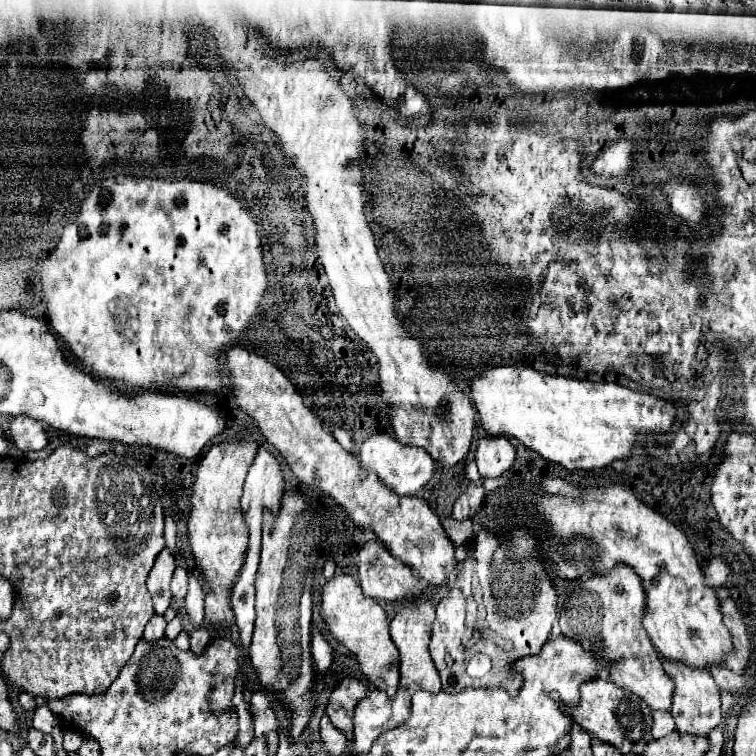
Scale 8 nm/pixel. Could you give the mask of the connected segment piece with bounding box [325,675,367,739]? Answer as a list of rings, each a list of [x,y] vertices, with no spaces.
[[[345,675],[331,691],[325,711],[333,725],[337,725],[347,739],[353,739],[353,709],[367,695],[367,685],[359,677]]]

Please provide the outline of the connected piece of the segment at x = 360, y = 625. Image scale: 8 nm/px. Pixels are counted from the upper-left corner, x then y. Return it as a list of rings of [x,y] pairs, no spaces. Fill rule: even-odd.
[[[339,573],[325,583],[321,597],[321,615],[325,623],[331,627],[333,637],[341,641],[347,649],[351,649],[351,653],[357,657],[363,673],[379,689],[393,697],[399,685],[399,653],[393,639],[389,637],[389,619],[383,607],[375,599],[369,599],[351,575]]]

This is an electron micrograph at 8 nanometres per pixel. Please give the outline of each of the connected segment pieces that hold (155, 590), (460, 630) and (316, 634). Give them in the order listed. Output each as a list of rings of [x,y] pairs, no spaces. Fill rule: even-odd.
[[[163,549],[159,555],[157,555],[157,561],[149,573],[149,579],[147,579],[147,589],[153,597],[153,605],[155,605],[155,613],[165,613],[165,609],[169,607],[171,603],[171,591],[169,591],[169,579],[171,579],[171,573],[173,573],[173,567],[175,567],[175,561],[173,561],[173,555]]]
[[[447,587],[447,595],[437,603],[437,617],[433,621],[431,629],[431,639],[429,639],[429,653],[431,659],[441,675],[443,689],[447,693],[457,693],[463,687],[493,687],[493,685],[503,685],[507,691],[517,691],[517,677],[509,673],[509,667],[499,667],[499,671],[489,671],[485,677],[471,677],[467,673],[467,663],[475,653],[475,631],[483,631],[481,627],[489,627],[489,621],[485,617],[485,623],[481,623],[481,613],[485,615],[485,603],[475,603],[473,591],[465,587]]]
[[[315,623],[311,625],[311,657],[321,673],[325,673],[333,665],[333,651]]]

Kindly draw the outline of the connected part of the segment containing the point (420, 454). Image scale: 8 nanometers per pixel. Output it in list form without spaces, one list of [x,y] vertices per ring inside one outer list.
[[[375,433],[367,437],[357,455],[361,467],[367,473],[375,473],[387,487],[391,487],[397,495],[415,495],[423,485],[427,485],[435,473],[435,461],[421,447],[409,447],[399,443],[389,433]]]

